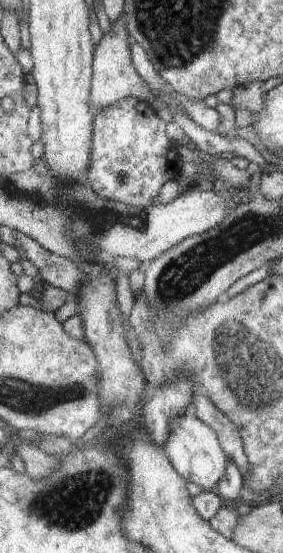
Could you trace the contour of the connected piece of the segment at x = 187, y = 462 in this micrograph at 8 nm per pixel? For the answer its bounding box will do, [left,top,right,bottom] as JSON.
[162,414,227,491]

